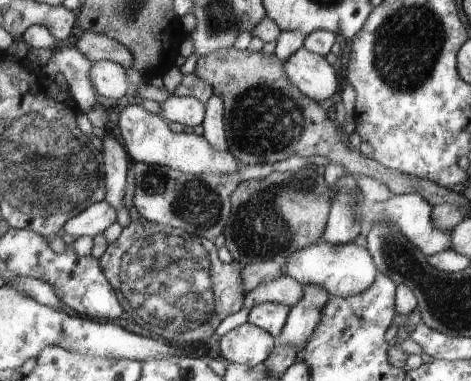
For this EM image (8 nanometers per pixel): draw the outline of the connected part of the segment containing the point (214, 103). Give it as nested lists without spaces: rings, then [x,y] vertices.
[[[212,94],[208,104],[205,104],[205,121],[203,138],[218,152],[228,152],[228,140],[224,129],[224,106],[222,98]]]

